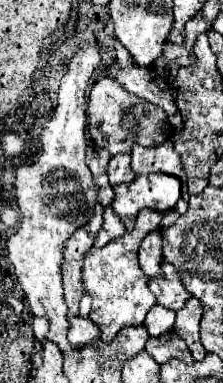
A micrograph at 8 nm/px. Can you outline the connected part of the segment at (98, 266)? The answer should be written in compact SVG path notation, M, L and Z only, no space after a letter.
M142 209L136 217L136 227L130 233L124 233L120 239L112 239L108 245L100 249L90 249L90 253L84 257L84 287L88 295L92 297L92 311L90 319L100 329L100 339L114 339L116 333L128 325L140 325L150 311L152 305L156 305L156 299L148 291L146 283L148 277L142 273L138 265L138 247L140 241L160 225L162 213L156 213L152 209Z

